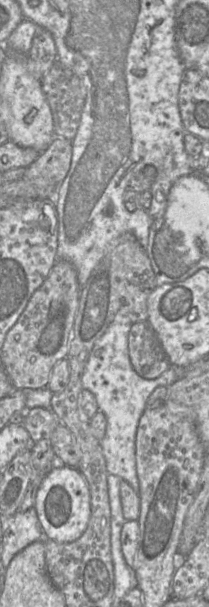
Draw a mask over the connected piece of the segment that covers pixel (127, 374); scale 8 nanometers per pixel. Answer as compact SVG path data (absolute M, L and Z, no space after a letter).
M112 323L104 334L95 342L91 349L87 364L82 376L82 387L93 393L96 398L99 411L104 413L107 419L106 434L101 440L102 452L109 474L116 475L127 481L133 490L139 494L140 486L136 469L136 434L142 414L146 409L147 399L159 386L168 387L176 382L181 376L180 369L185 367L173 367L162 373L156 379L144 379L134 370L129 356L129 332L133 324Z

